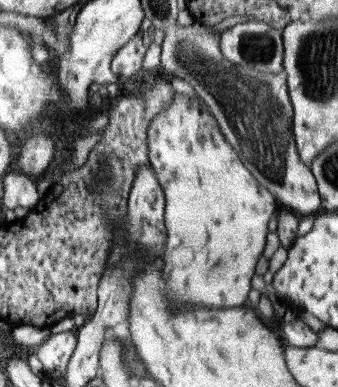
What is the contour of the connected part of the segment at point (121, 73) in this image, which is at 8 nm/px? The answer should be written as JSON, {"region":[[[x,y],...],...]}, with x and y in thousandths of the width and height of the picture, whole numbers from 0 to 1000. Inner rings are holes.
{"region":[[[408,88],[346,132],[328,158],[328,183],[358,207],[388,199],[420,176],[432,132],[420,93]]]}

